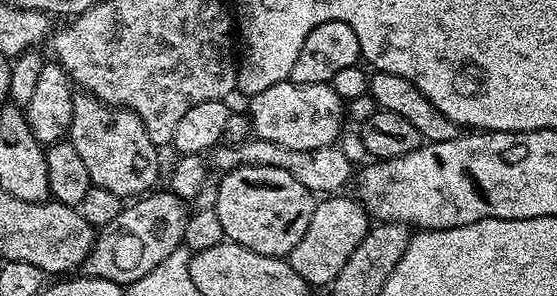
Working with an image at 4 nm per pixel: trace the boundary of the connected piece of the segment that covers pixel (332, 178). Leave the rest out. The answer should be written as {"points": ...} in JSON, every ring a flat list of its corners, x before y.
{"points":[[249,138,246,142,241,144,230,144,227,142,221,143,219,146,212,149,210,153,210,164,213,169,215,167,220,174,225,174,230,171,234,171,238,167,244,165,256,165,258,167,278,167,282,170,288,171,302,184,306,186,306,190,313,194,336,194,341,190,349,187,350,181,354,176,354,168,352,172,352,160,346,153,340,149,340,146,333,146,331,148,319,148,318,150,290,150,286,146,278,146,274,142,269,140,257,140,255,138]]}

